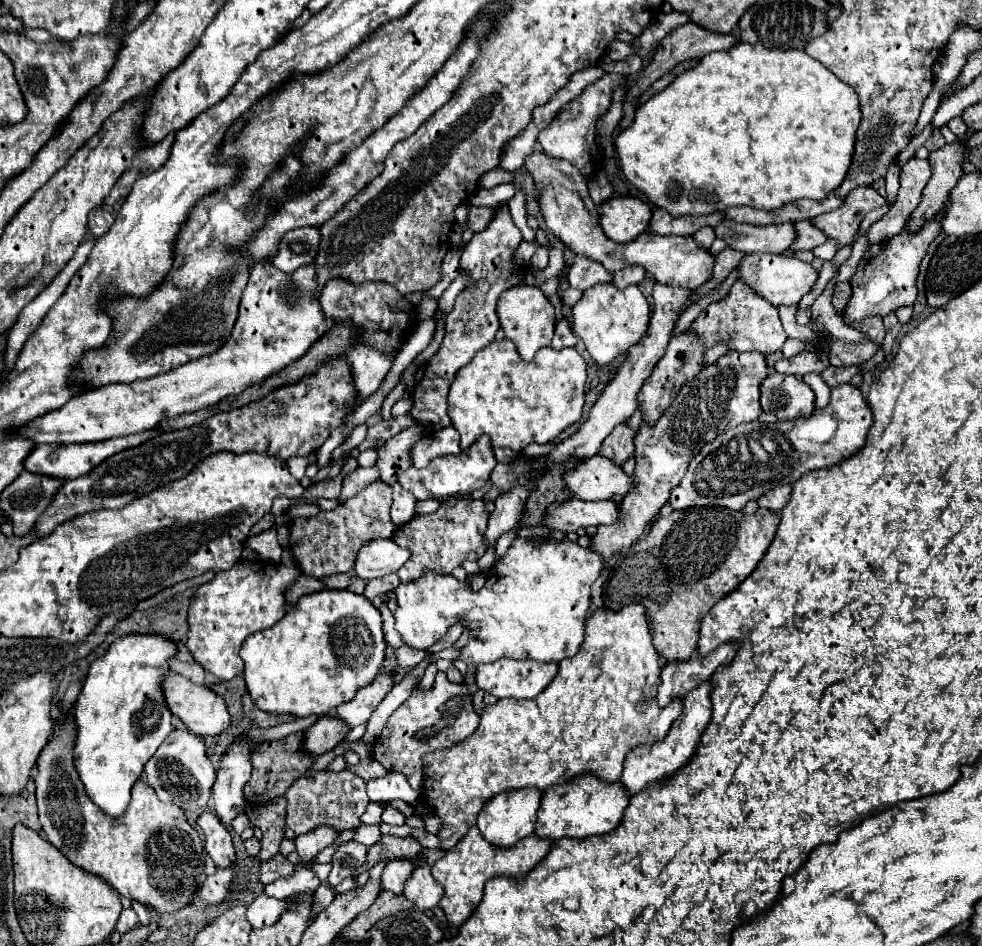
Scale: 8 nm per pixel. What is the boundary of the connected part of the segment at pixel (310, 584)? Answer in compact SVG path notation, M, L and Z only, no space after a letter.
M300 574L298 580L296 580L296 584L294 584L294 588L286 592L286 600L288 600L288 604L296 604L302 596L312 594L312 592L322 592L324 588L326 588L326 586L324 586L322 580Z

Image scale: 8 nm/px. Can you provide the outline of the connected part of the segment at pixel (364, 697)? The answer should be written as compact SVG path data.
M382 670L370 684L362 686L354 700L338 706L336 714L338 718L342 718L350 728L368 722L368 718L372 716L372 712L376 710L376 706L386 698L386 694L394 688L394 674L388 670Z

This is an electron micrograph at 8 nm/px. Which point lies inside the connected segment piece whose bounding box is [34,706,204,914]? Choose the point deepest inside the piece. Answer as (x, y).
(151, 854)

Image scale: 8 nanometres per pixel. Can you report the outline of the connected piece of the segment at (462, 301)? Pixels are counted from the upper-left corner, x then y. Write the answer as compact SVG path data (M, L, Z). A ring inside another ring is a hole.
M500 204L494 210L494 220L482 230L472 236L472 240L466 244L466 250L460 258L460 268L470 272L470 282L464 288L464 294L456 298L454 310L446 316L446 334L442 340L440 350L432 356L432 360L426 366L424 380L414 388L414 406L410 410L410 416L418 422L432 422L440 426L450 426L448 416L448 388L460 368L472 362L478 350L482 350L486 344L490 344L498 330L498 314L496 304L504 290L524 282L524 270L516 268L512 262L512 248L514 242L498 242L496 244L496 226L516 226L508 204Z

